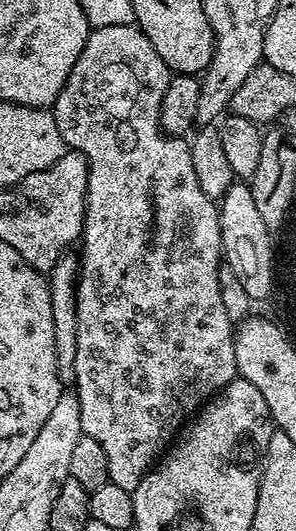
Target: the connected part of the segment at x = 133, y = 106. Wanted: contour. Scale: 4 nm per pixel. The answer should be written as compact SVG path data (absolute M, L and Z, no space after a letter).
M104 26L93 29L80 54L76 66L64 82L64 90L52 106L56 126L64 138L67 149L84 154L88 166L86 179L86 223L82 225L80 245L80 267L76 302L77 347L75 372L76 380L72 387L78 393L80 402L80 426L82 434L96 438L104 449L104 458L108 458L109 483L120 486L120 490L133 493L136 486L154 467L156 461L167 451L168 445L179 435L180 429L201 409L211 396L221 392L224 385L238 376L236 366L236 346L234 345L235 325L224 310L224 298L220 298L220 278L218 269L223 263L222 231L218 217L218 204L204 190L200 190L200 181L196 179L196 170L192 167L192 154L189 143L180 136L167 136L160 126L160 102L164 102L164 90L168 90L171 78L170 67L156 54L156 46L136 26Z

